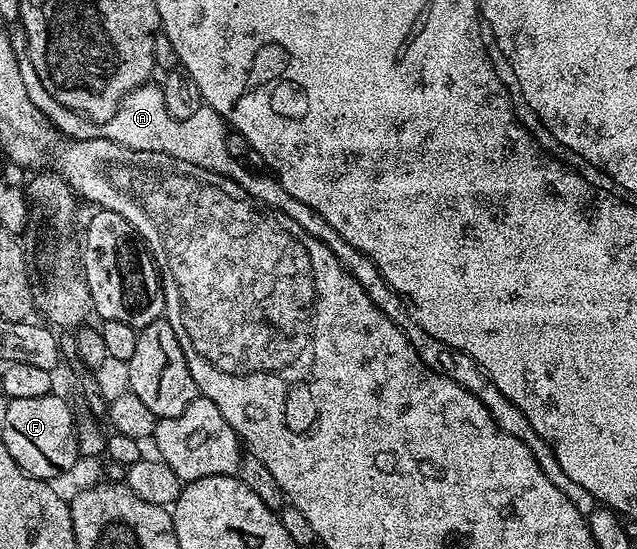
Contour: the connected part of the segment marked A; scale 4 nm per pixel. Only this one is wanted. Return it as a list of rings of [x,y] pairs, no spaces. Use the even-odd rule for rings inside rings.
[[[31,65],[22,66],[22,81],[26,84],[26,93],[30,93],[30,101],[34,101],[34,105],[38,105],[38,109],[45,117],[69,139],[95,139],[99,136],[101,139],[114,141],[118,145],[129,147],[135,151],[153,151],[154,153],[166,153],[170,157],[178,157],[178,161],[198,165],[198,169],[210,169],[210,173],[216,173],[234,181],[246,194],[254,197],[256,202],[264,204],[265,207],[273,207],[275,211],[281,211],[286,217],[290,217],[290,221],[298,221],[298,225],[302,225],[302,229],[306,229],[306,233],[310,233],[310,237],[322,241],[322,245],[326,245],[332,250],[334,257],[338,257],[340,264],[354,276],[358,285],[362,285],[362,289],[366,289],[366,297],[370,297],[370,301],[374,301],[374,305],[378,305],[378,309],[382,309],[382,313],[386,313],[386,317],[390,317],[390,321],[394,321],[394,325],[398,325],[398,329],[402,329],[402,333],[406,333],[414,353],[418,353],[418,357],[426,366],[434,369],[434,373],[442,373],[446,377],[450,377],[450,381],[454,381],[470,393],[474,393],[474,397],[478,397],[478,401],[482,401],[482,405],[486,405],[490,417],[494,417],[494,421],[499,427],[506,429],[506,433],[510,433],[510,437],[518,437],[518,441],[522,441],[532,450],[542,473],[546,473],[546,477],[550,477],[550,481],[554,481],[554,485],[558,485],[558,489],[562,489],[562,493],[566,493],[566,497],[570,497],[570,502],[574,504],[574,509],[578,509],[578,513],[587,517],[589,513],[596,510],[598,504],[595,497],[586,493],[586,489],[582,489],[582,485],[576,484],[571,477],[566,477],[566,472],[562,469],[562,465],[558,465],[550,445],[546,445],[546,441],[542,437],[538,437],[534,425],[530,425],[530,421],[526,421],[522,409],[518,409],[518,405],[514,405],[504,396],[502,389],[498,389],[498,385],[494,385],[494,381],[490,381],[488,374],[470,356],[461,351],[452,350],[442,341],[438,341],[438,337],[430,337],[430,333],[426,333],[426,329],[422,329],[422,325],[418,325],[416,316],[412,314],[404,296],[399,295],[385,281],[378,265],[374,265],[374,261],[370,261],[370,257],[366,257],[364,253],[354,249],[354,245],[350,245],[350,241],[346,241],[346,237],[342,237],[342,233],[338,233],[338,229],[330,226],[313,207],[302,205],[302,201],[298,201],[298,197],[290,197],[290,193],[286,193],[280,182],[271,174],[242,169],[242,165],[238,165],[238,161],[234,161],[234,157],[230,157],[230,149],[226,149],[229,128],[226,126],[224,118],[218,113],[214,113],[214,109],[205,105],[198,109],[198,113],[186,117],[186,121],[177,121],[174,117],[170,117],[170,113],[166,113],[163,90],[157,84],[155,87],[155,82],[149,81],[143,87],[136,87],[121,101],[114,117],[99,124],[89,121],[86,116],[79,115],[76,111],[66,109],[66,105],[54,101],[54,97],[50,97],[50,93],[46,93],[46,85],[42,85],[37,71]]]

